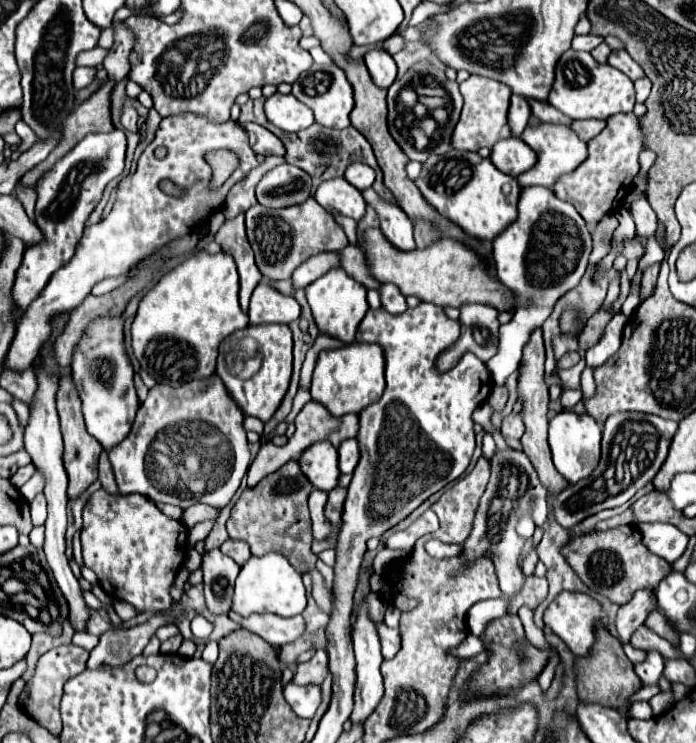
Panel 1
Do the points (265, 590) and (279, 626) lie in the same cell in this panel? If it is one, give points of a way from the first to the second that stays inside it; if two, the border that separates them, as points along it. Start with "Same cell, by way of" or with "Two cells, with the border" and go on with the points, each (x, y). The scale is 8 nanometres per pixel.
Two cells, with the border (238, 615), (249, 617), (256, 613), (275, 613), (282, 617), (294, 617), (294, 615), (302, 614)

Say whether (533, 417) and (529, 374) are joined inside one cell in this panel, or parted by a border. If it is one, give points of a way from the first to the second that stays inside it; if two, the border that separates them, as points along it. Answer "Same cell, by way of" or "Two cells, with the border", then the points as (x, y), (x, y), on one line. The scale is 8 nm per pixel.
Same cell, by way of (529, 396)

